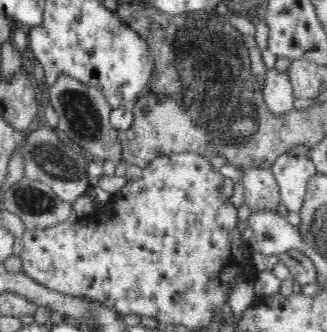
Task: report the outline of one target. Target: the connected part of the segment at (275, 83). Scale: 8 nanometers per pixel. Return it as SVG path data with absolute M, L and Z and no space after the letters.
M275 67L265 73L263 99L274 115L284 115L293 108L295 97L288 73L279 73Z

